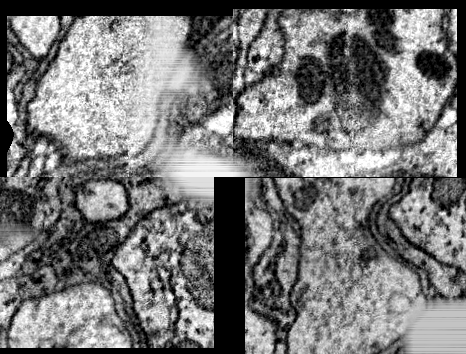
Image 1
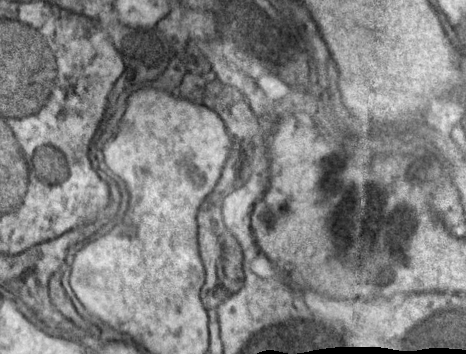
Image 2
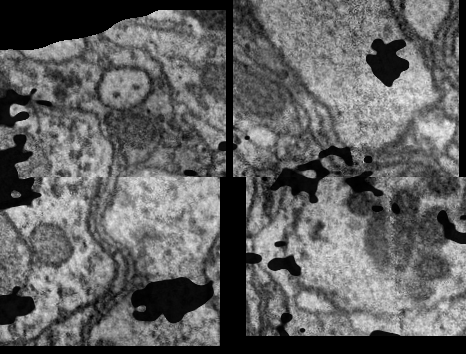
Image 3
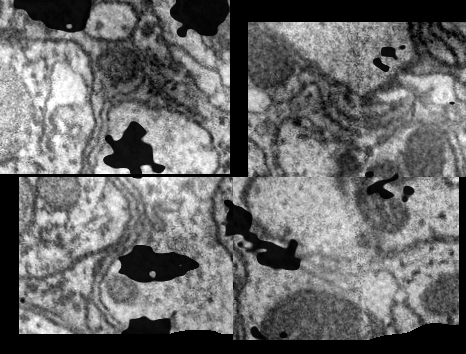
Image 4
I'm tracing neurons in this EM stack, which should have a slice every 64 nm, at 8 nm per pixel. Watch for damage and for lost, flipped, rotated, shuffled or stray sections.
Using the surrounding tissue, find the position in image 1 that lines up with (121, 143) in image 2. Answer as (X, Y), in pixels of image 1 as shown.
(114, 336)

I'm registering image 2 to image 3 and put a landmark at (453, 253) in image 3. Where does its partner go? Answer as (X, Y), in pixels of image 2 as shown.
(418, 247)

